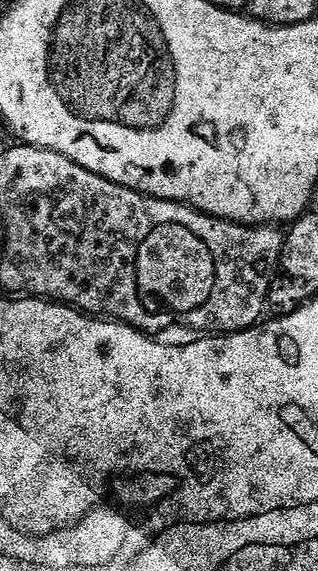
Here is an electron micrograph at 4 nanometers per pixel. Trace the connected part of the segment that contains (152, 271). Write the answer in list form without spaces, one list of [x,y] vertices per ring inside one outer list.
[[[175,220],[171,224],[159,224],[159,230],[151,226],[143,248],[139,248],[139,240],[137,240],[131,262],[135,266],[141,266],[143,294],[153,294],[155,290],[163,298],[167,298],[171,302],[171,320],[178,326],[183,318],[183,310],[189,310],[199,302],[203,302],[209,290],[215,288],[217,266],[224,248],[225,246],[217,246],[217,250],[207,248],[193,232],[185,230],[185,224]]]

